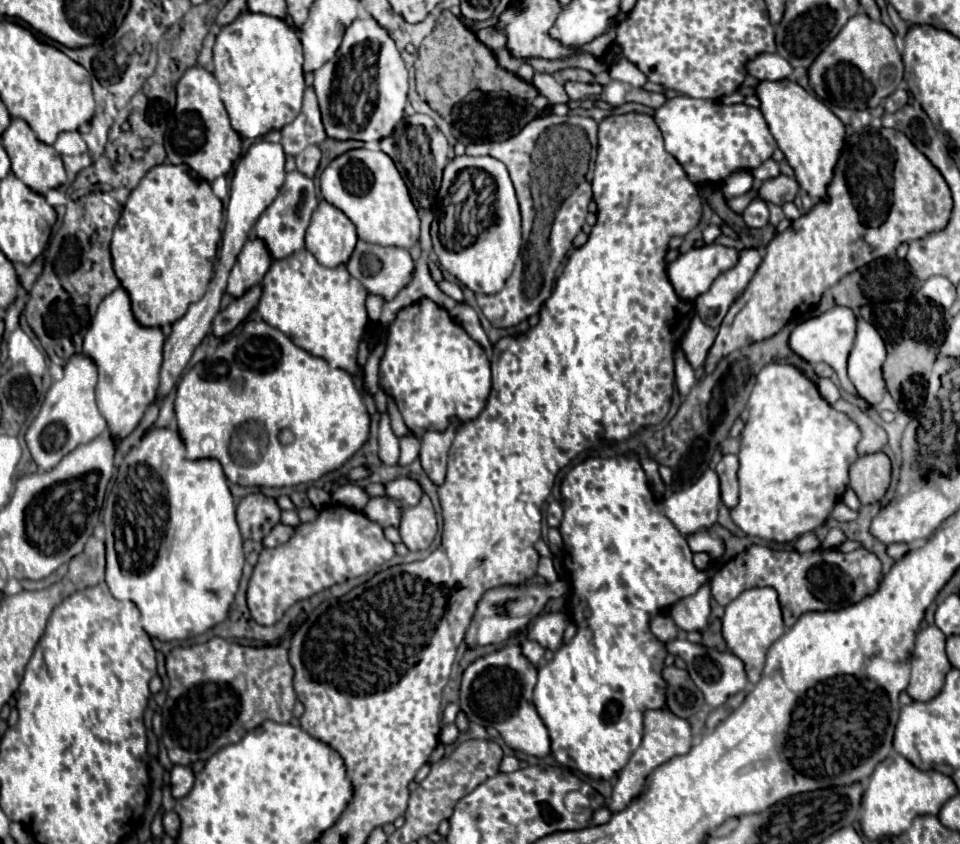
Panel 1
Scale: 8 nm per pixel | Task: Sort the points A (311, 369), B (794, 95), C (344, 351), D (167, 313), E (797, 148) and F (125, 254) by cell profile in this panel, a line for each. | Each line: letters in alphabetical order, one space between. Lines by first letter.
A
B E
C
D F

